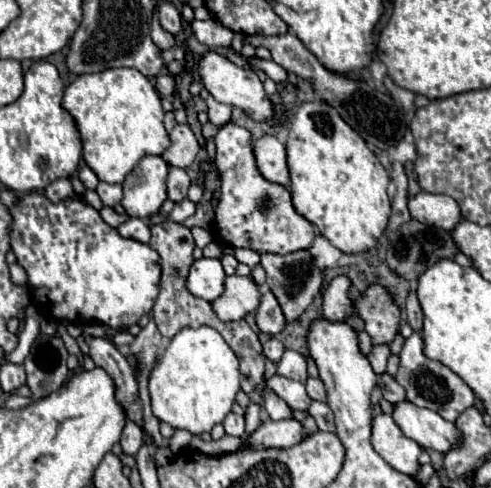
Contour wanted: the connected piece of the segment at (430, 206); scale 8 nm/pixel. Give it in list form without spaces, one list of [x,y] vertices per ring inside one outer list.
[[[420,191],[418,195],[408,199],[408,209],[412,219],[446,231],[454,229],[454,225],[460,221],[458,203],[452,197],[440,195],[440,193]]]

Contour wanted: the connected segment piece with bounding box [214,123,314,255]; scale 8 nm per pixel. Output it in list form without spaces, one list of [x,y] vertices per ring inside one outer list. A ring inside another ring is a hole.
[[[226,123],[214,137],[216,167],[222,181],[222,197],[216,205],[216,237],[232,247],[248,247],[258,253],[292,253],[310,247],[314,225],[292,205],[290,191],[266,181],[254,163],[250,133],[244,127]]]

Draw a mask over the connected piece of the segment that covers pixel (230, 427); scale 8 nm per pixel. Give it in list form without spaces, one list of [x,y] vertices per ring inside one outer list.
[[[228,413],[222,425],[226,429],[226,435],[234,435],[234,437],[242,437],[244,435],[244,415]]]

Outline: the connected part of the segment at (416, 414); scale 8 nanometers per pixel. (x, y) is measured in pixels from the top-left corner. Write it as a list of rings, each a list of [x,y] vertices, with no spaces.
[[[400,401],[394,405],[392,419],[406,437],[414,439],[424,449],[446,453],[452,443],[460,439],[460,431],[450,421],[444,421],[438,413],[422,409],[410,401]]]

